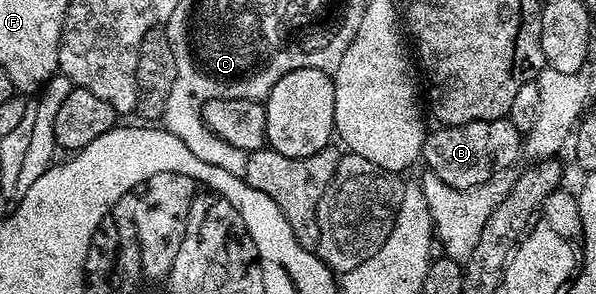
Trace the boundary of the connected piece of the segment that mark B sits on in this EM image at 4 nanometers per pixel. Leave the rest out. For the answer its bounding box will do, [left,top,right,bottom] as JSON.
[422,117,521,190]

